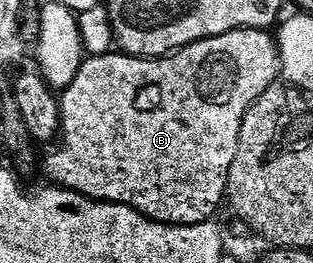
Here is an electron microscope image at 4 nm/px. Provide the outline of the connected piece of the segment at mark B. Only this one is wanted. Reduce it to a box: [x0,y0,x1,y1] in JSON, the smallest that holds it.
[46,28,280,224]

